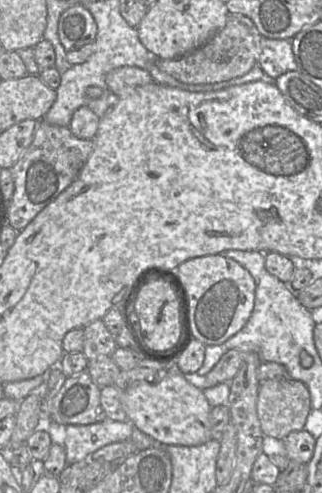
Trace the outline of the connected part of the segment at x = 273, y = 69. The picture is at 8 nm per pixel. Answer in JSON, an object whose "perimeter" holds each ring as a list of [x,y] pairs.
{"perimeter":[[[262,36],[258,65],[266,76],[273,79],[288,71],[297,70],[291,40],[269,39]]]}

